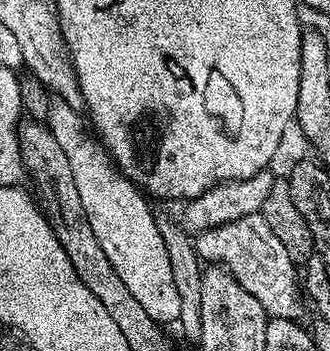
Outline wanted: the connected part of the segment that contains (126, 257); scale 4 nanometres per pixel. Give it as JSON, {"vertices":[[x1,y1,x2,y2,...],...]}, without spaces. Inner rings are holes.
{"vertices":[[52,100,45,124,53,139,61,143,61,151,69,155,69,167,73,167,77,195,81,195,81,207,85,207,89,227,93,227,93,235,97,235,97,243,101,243,109,263,113,263,113,271,121,275,121,283,129,287,133,299,149,311,153,320,160,323,177,320,183,309,183,297,175,282,171,253,159,230,160,222,152,202,116,169,115,162,94,136,86,137,89,125,80,110,69,107,69,103,64,101]]}

